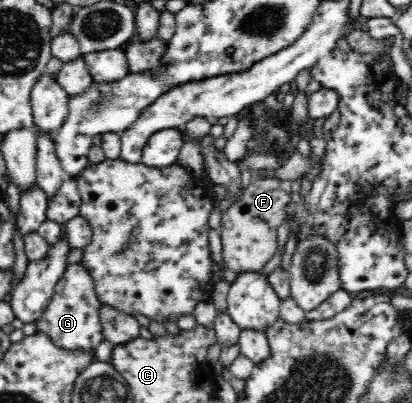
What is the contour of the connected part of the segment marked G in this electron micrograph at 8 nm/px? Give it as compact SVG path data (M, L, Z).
M69 264L62 278L54 286L51 302L42 312L36 324L36 334L44 335L60 350L79 350L95 358L98 346L105 341L100 311L103 305L99 302L94 287L94 280L82 265Z

